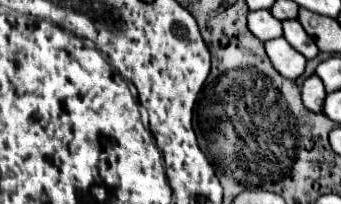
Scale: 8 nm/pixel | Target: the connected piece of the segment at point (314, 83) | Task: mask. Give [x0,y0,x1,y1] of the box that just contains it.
[303,74,325,112]

